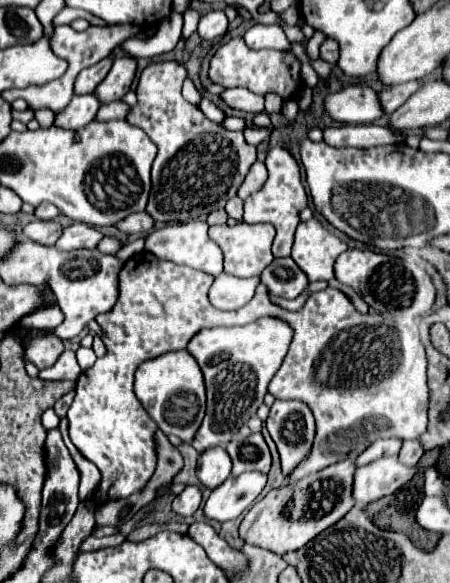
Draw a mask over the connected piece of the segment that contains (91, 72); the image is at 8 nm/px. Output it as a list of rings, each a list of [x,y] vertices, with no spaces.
[[[105,57],[105,59],[101,59],[97,65],[91,65],[91,67],[83,69],[83,71],[77,75],[77,81],[75,81],[75,93],[77,93],[77,95],[93,93],[93,91],[97,89],[97,85],[107,77],[111,65],[113,65],[113,59],[111,59],[111,57]]]

